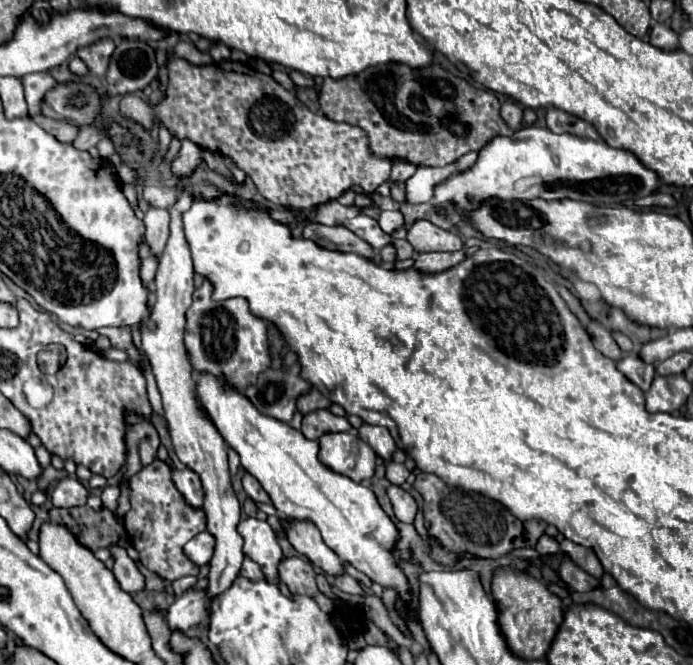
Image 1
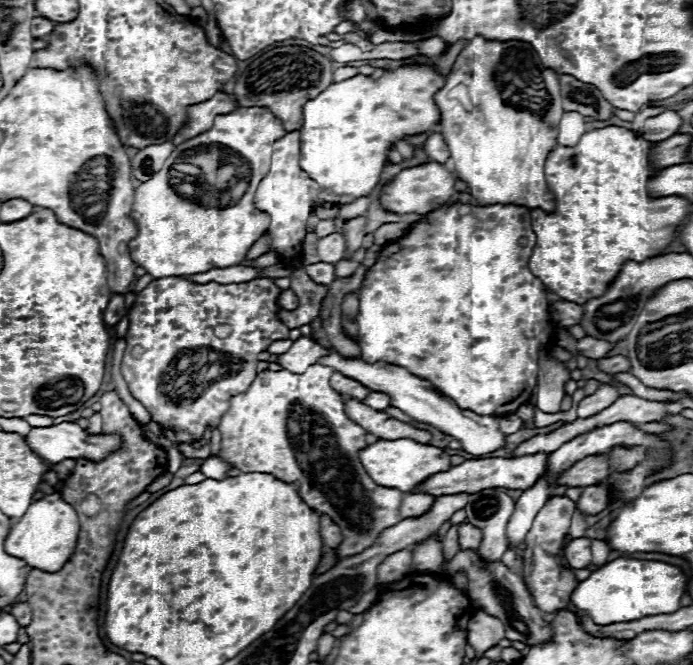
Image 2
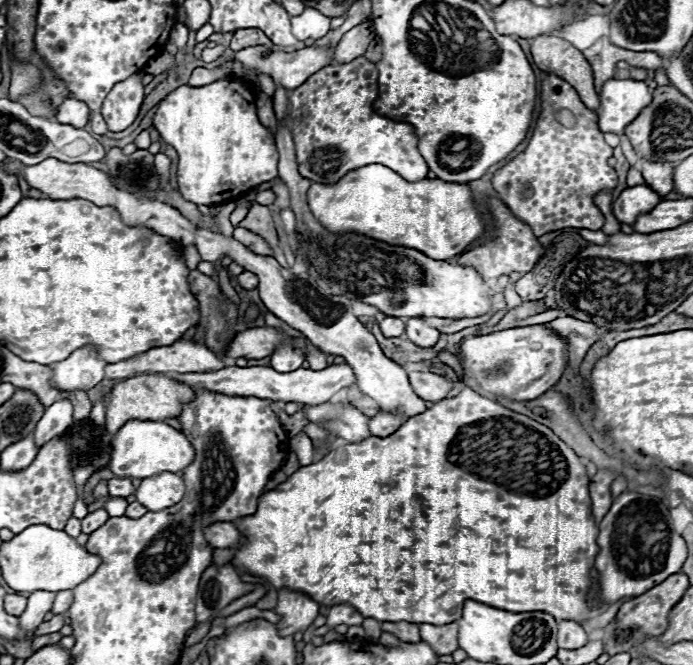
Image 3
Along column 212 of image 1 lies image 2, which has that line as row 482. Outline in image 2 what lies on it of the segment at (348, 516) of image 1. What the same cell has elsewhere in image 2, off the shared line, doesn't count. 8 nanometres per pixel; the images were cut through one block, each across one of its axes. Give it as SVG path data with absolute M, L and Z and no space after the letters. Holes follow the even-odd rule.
M400 438L400 440L378 440L376 444L370 444L368 448L360 450L360 462L366 468L368 476L388 488L398 488L400 492L410 492L428 476L434 476L436 472L446 472L450 464L450 454L446 454L442 448L430 446L430 444L420 444L410 438Z

